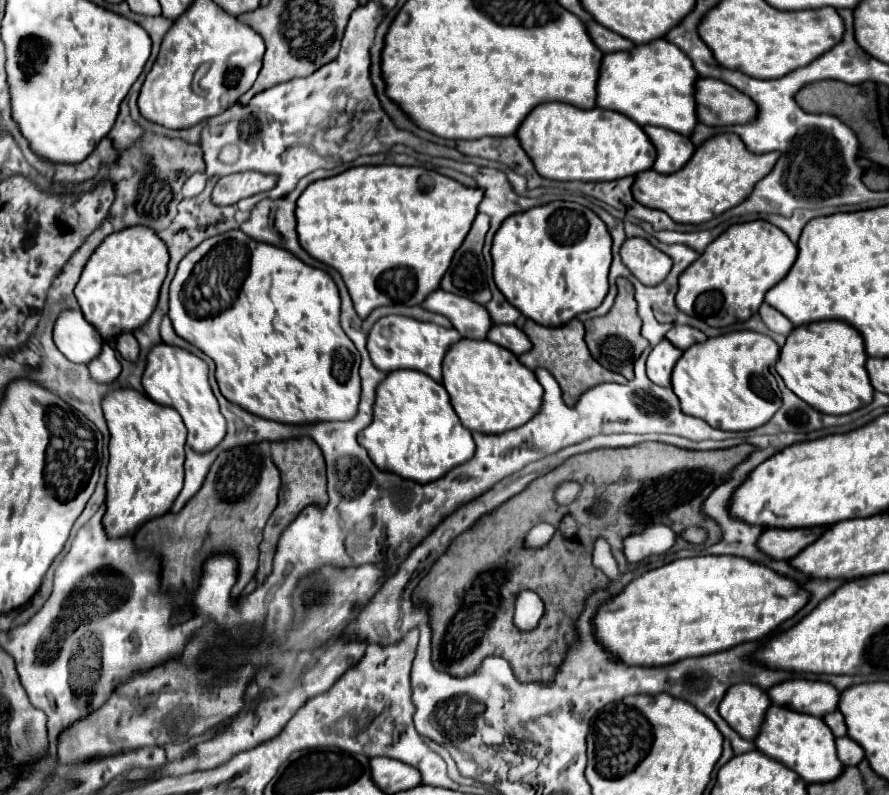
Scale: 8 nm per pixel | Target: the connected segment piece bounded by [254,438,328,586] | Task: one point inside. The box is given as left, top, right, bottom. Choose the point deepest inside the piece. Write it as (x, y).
(303, 480)

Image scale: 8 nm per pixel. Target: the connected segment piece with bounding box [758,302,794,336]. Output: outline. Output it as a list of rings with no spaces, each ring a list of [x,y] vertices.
[[[766,302],[760,306],[760,318],[762,318],[762,322],[772,330],[772,332],[776,332],[776,334],[784,334],[784,336],[788,336],[792,330],[794,330],[794,324],[786,318],[786,316],[782,316],[778,310],[774,310],[772,306],[768,306]]]

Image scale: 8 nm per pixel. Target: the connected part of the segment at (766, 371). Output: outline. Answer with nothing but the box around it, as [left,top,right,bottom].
[672,330,780,432]

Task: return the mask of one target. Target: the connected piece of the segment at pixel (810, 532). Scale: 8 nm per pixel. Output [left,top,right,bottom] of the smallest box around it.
[756,528,826,560]

